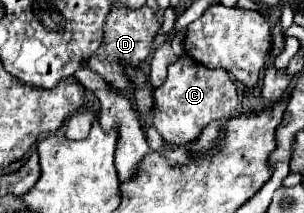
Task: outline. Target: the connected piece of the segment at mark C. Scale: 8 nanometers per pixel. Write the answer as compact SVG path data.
M180 56L170 68L166 82L154 90L156 100L156 116L154 126L164 136L164 140L170 140L170 144L188 144L194 142L202 130L212 120L228 120L234 116L238 106L238 94L232 78L226 70L210 70L194 60L190 56Z

